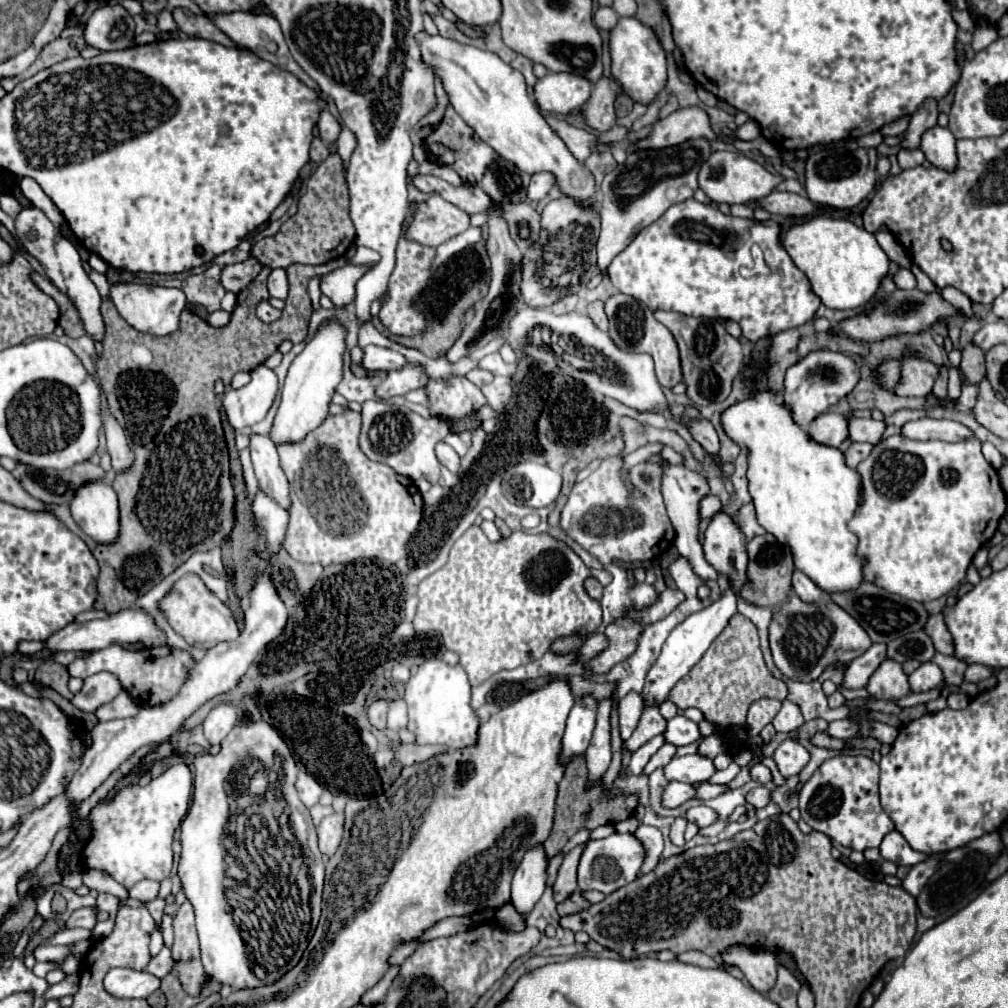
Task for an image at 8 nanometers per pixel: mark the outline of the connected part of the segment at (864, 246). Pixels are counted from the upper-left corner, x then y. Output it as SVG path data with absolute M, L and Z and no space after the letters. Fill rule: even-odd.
M818 215L818 217L804 219L804 221L794 223L786 229L786 233L782 237L782 245L788 251L788 255L792 257L794 265L800 271L804 271L804 275L812 283L812 291L830 309L864 307L872 299L872 295L876 293L876 289L880 285L880 279L888 273L888 257L880 249L874 233L866 231L864 227L858 227L856 223L852 223L848 219L836 219L836 217L828 217L828 215Z

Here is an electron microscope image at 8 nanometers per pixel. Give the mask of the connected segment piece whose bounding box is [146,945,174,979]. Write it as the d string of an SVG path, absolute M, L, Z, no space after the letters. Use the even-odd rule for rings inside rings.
M164 945L162 951L156 957L152 957L152 961L148 963L146 971L152 973L152 975L156 975L156 977L160 977L160 979L164 979L166 975L172 973L172 967L174 967L174 959L170 955L170 949Z

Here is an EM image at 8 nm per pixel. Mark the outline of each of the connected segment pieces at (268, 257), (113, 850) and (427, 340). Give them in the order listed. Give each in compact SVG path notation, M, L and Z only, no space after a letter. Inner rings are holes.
M330 155L318 165L308 181L306 195L298 201L298 211L288 221L282 223L280 231L252 245L250 255L260 261L260 265L282 267L302 263L302 265L322 265L336 257L346 255L350 245L354 245L354 225L348 217L348 187L342 173L342 159Z
M184 763L168 767L146 787L124 787L110 803L100 801L90 811L92 841L82 851L82 863L108 871L126 889L140 879L162 881L172 871L172 837L186 817L192 797L192 773Z
M478 241L470 247L438 247L434 261L432 261L432 277L426 285L426 289L422 291L418 305L420 311L424 313L428 325L424 333L412 335L412 337L400 337L390 333L388 329L384 329L384 325L380 325L380 321L374 319L374 325L378 331L382 331L388 339L406 345L406 347L414 347L418 351L422 351L426 357L430 359L438 359L442 357L452 345L454 341L460 337L462 329L464 329L464 317L466 311L472 309L488 291L490 285L490 265L488 265L488 253L486 253L486 243ZM484 267L486 267L486 279L484 279Z

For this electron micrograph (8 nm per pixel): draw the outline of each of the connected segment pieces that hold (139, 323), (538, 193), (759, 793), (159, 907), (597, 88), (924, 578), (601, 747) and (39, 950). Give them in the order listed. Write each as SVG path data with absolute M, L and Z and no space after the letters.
M114 283L110 287L110 299L122 315L122 319L128 321L128 325L152 335L174 333L178 329L178 317L186 307L186 297L180 289L168 289L146 283Z
M536 173L532 175L532 181L528 185L526 199L528 201L540 201L548 195L548 191L554 187L554 175L550 173Z
M760 785L760 787L752 789L752 791L746 795L746 801L748 801L750 805L754 805L756 809L762 809L762 807L766 807L766 805L772 801L770 789L766 789L764 785Z
M154 899L154 901L150 901L150 903L146 903L146 907L150 909L150 913L152 913L152 917L156 923L161 923L164 915L164 899Z
M602 77L594 85L590 99L582 107L582 119L586 121L588 127L592 127L594 131L600 131L600 133L614 127L614 123L616 123L616 115L614 115L616 93L620 93L620 87L614 83L614 79Z
M892 435L888 439L882 439L878 445L874 445L872 453L856 467L856 471L862 475L864 501L858 507L858 513L854 515L854 519L848 523L848 527L860 539L858 557L864 559L862 575L864 575L866 581L872 581L874 585L878 585L878 587L882 587L890 593L896 593L896 595L902 595L906 599L914 599L914 601L920 601L920 603L928 603L928 601L934 601L942 595L948 595L950 591L954 591L964 581L966 571L972 563L972 557L976 555L976 551L982 545L986 545L992 539L992 535L996 533L996 529L1000 525L1002 515L1006 513L1006 491L1002 489L1000 475L984 459L984 455L980 451L980 441L976 441L976 439L968 439L968 441L960 441L960 443L948 443L948 441L912 441L904 435Z
M602 699L598 705L596 729L592 741L586 749L586 765L590 771L590 783L600 779L612 759L612 745L610 745L610 713L612 713L612 699Z
M40 944L33 952L37 962L57 962L59 965L68 956L72 955L69 946Z

